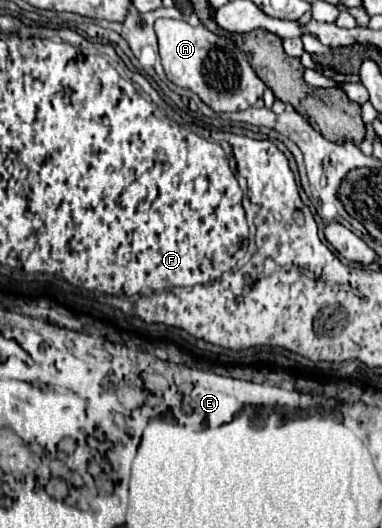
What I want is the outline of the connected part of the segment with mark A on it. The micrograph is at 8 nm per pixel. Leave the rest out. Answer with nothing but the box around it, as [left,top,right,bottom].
[155,19,265,113]

